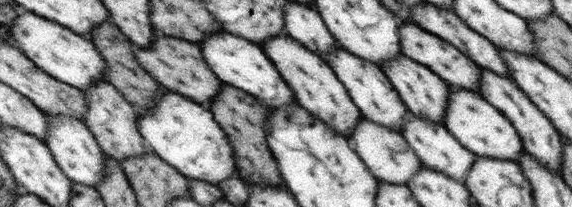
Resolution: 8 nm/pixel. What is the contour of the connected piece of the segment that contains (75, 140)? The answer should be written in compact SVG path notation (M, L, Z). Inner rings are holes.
M49 115L48 129L44 143L48 145L55 163L73 183L97 188L101 178L107 174L104 150L97 144L93 133L84 121L67 115Z

